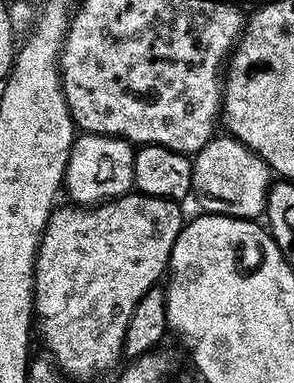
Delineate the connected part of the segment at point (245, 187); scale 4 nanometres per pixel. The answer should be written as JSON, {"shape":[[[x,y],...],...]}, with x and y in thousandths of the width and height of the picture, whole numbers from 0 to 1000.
{"shape":[[[724,355],[653,413],[650,507],[673,517],[701,559],[752,559],[772,569],[881,572],[905,543],[912,491],[932,473],[925,444],[898,426],[891,407],[867,402],[847,381],[823,376],[806,360],[786,355],[748,358]]]}

